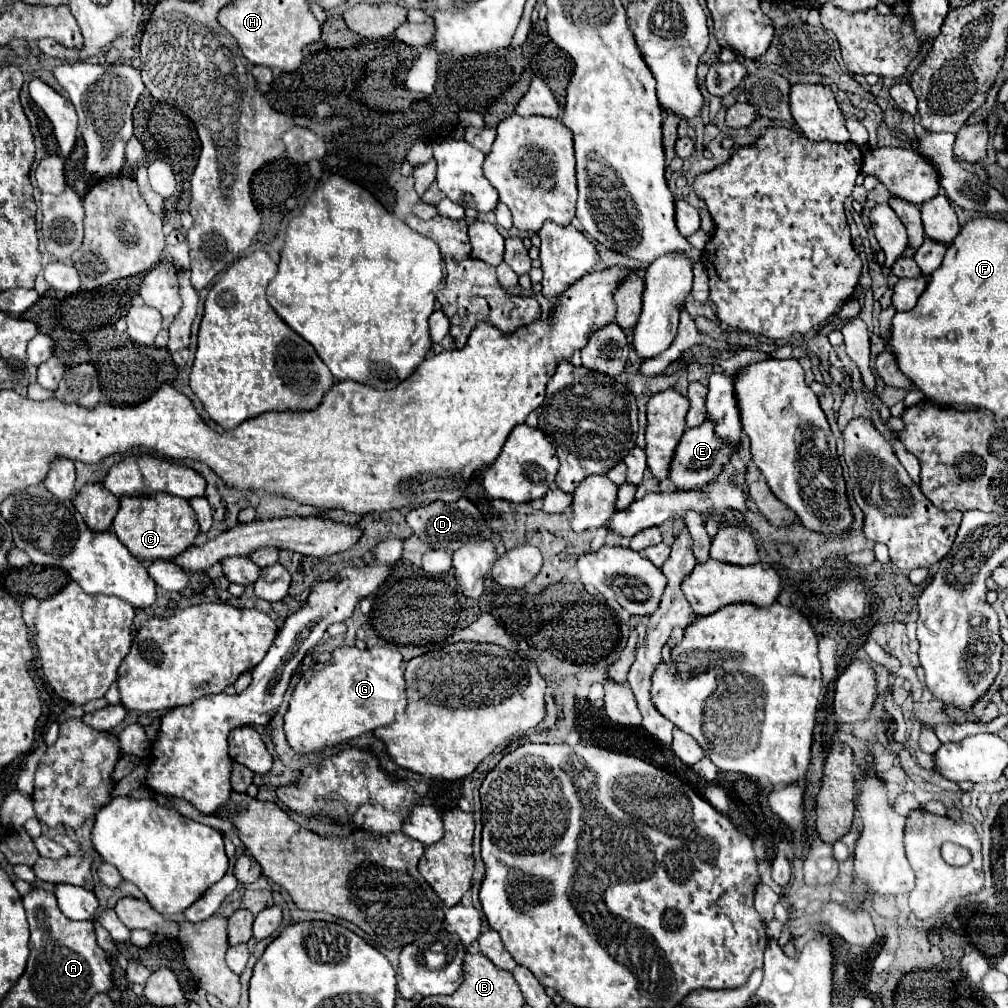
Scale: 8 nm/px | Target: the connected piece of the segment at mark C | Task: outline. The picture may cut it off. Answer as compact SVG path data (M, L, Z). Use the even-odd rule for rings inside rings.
M170 494L156 496L140 496L140 498L124 498L120 500L120 510L114 518L112 530L118 540L130 550L130 554L138 560L170 560L182 554L188 546L194 544L198 536L196 514L190 504L182 498L174 498Z

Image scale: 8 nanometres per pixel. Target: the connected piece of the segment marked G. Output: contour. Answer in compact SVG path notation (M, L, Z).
M342 646L332 652L330 662L308 668L292 692L284 716L284 734L290 748L302 756L332 748L350 738L390 726L406 708L402 656L390 648L358 650Z

